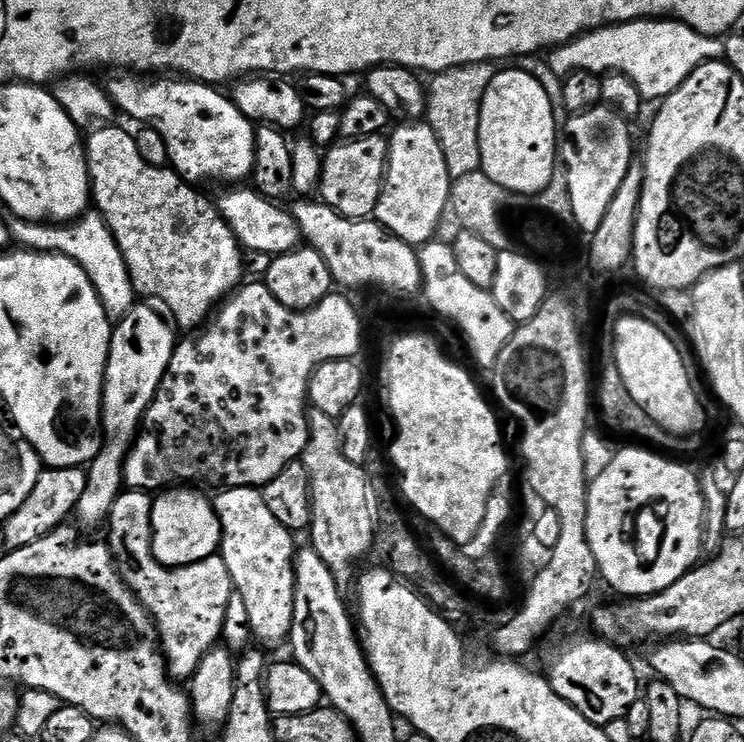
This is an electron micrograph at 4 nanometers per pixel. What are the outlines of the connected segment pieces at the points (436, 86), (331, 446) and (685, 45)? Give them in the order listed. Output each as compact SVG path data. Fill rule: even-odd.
M491 60L463 64L445 72L435 73L431 77L432 84L430 80L427 85L429 97L426 123L432 127L434 134L438 134L438 142L442 142L442 154L446 154L446 166L454 178L481 171L482 150L478 142L480 107L497 71L497 65Z
M312 408L308 412L308 445L302 463L308 471L308 493L312 503L310 546L330 566L336 585L348 590L354 584L352 564L356 564L368 551L373 551L378 540L376 519L380 516L380 500L376 488L355 460L346 458L340 441L340 425L333 417Z
M649 18L647 20L631 20L625 24L605 24L603 28L595 28L593 32L583 32L582 35L576 36L573 40L566 42L565 44L559 44L557 48L551 49L547 53L548 64L546 60L546 68L549 68L554 75L560 76L559 78L567 78L572 72L594 72L597 74L619 74L630 78L638 86L640 95L644 97L645 101L655 102L663 101L665 96L669 96L674 90L678 90L686 82L694 70L698 70L698 66L702 66L707 60L718 60L724 55L724 40L714 36L703 36L694 30L690 26L686 26L681 20L673 20L671 18Z

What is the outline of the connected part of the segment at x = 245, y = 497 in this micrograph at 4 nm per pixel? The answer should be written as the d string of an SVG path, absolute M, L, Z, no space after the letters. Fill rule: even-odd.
M225 488L214 496L220 523L218 555L224 559L235 592L242 594L249 615L251 635L264 644L280 644L292 635L294 618L294 563L298 544L266 506L259 488Z

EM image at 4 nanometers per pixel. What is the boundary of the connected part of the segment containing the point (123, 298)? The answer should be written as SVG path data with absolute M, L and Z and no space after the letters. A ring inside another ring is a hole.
M89 210L75 222L68 222L63 226L52 222L12 218L8 220L8 231L11 239L18 240L22 243L19 245L25 249L33 252L55 252L57 256L65 256L78 262L78 266L86 270L109 320L121 320L137 303L138 293L132 285L130 270L126 266L122 250L99 212Z

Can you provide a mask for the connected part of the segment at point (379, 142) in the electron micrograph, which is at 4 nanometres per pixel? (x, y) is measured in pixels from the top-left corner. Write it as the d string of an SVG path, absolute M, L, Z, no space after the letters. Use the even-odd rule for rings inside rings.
M367 136L361 140L345 140L331 145L323 153L319 199L336 212L355 220L369 219L375 213L380 195L384 193L384 178L388 171L388 136Z

